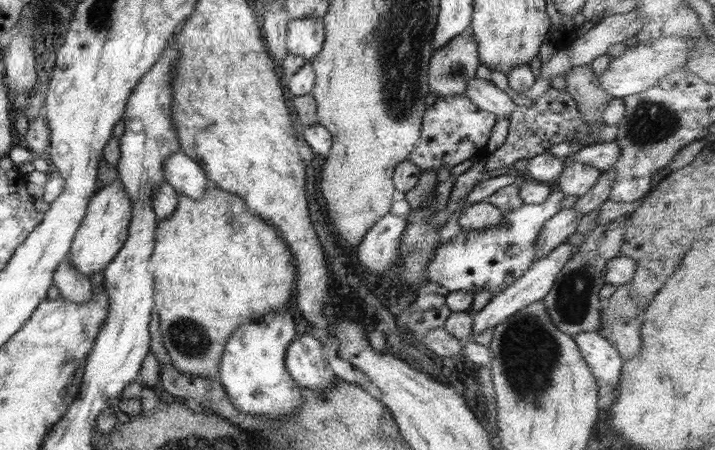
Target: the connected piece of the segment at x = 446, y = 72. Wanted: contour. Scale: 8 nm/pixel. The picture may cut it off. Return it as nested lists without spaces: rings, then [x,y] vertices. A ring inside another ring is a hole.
[[[473,35],[455,36],[431,56],[427,72],[429,90],[440,97],[464,94],[480,64]]]

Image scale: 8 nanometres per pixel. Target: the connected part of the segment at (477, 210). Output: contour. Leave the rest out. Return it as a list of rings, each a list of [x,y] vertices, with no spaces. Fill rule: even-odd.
[[[486,201],[472,204],[468,208],[458,211],[456,222],[462,227],[462,230],[490,230],[494,226],[502,224],[503,212],[488,204]]]

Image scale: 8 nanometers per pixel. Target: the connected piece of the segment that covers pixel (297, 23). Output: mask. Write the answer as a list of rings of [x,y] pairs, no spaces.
[[[322,18],[290,20],[287,28],[287,49],[311,61],[323,47],[325,26]]]

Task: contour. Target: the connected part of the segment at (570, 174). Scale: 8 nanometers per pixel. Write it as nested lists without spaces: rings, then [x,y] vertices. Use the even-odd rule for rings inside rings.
[[[568,162],[556,184],[566,196],[582,197],[596,186],[600,172],[598,168],[582,162]]]

